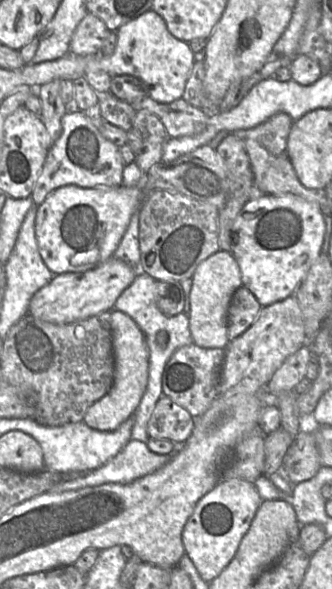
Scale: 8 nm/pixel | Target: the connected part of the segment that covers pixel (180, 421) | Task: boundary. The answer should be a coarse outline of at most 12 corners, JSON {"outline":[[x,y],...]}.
{"outline":[[162,395],[147,435],[182,445],[195,418]]}

